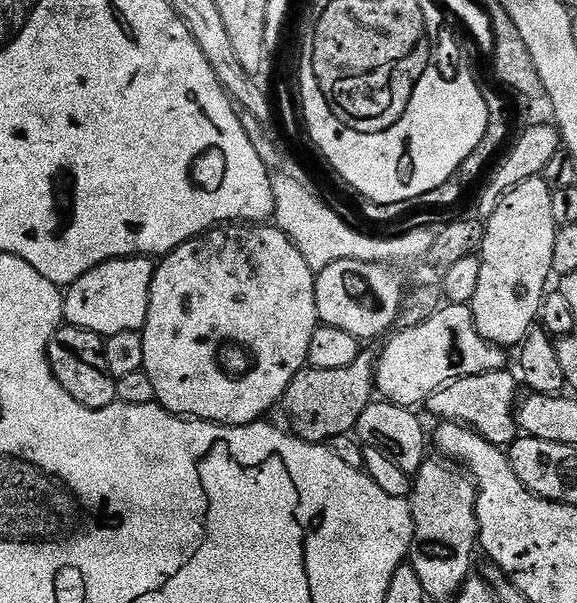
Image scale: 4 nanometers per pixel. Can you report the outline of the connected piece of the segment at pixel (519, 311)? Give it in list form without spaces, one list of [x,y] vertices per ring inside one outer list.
[[[533,176],[531,180],[520,182],[520,186],[513,188],[500,202],[500,206],[496,206],[496,210],[485,221],[485,226],[486,233],[484,234],[482,247],[480,249],[480,259],[482,262],[480,283],[476,286],[476,294],[471,298],[469,306],[474,315],[476,330],[480,330],[480,334],[483,338],[488,342],[498,345],[499,348],[510,350],[515,346],[521,345],[526,335],[530,333],[530,329],[535,327],[536,321],[539,319],[542,311],[542,301],[546,299],[546,293],[548,291],[548,285],[546,285],[546,283],[552,280],[552,245],[556,242],[556,234],[560,226],[552,218],[552,192],[550,187],[542,181],[541,176]]]

